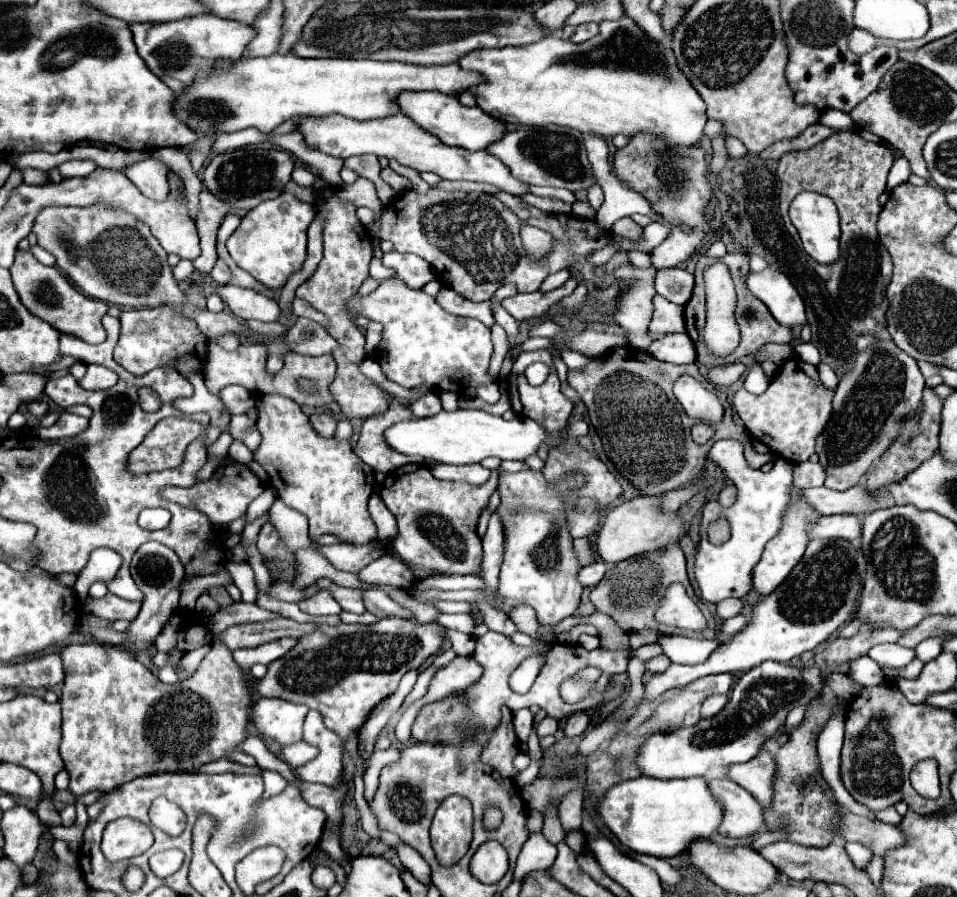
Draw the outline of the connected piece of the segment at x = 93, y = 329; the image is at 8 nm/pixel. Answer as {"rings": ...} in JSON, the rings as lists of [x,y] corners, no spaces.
{"rings":[[[17,250],[15,262],[11,266],[11,276],[15,290],[21,298],[21,304],[37,318],[49,322],[61,334],[71,334],[81,340],[91,340],[91,344],[99,344],[105,340],[105,330],[101,326],[101,318],[107,314],[109,306],[101,300],[87,298],[85,294],[77,292],[69,280],[55,266],[45,266],[35,260],[29,250]]]}

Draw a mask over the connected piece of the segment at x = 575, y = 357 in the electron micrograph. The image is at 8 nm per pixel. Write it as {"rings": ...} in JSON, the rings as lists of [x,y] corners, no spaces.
{"rings":[[[565,350],[565,352],[561,352],[561,358],[563,358],[563,362],[567,364],[569,370],[581,370],[581,368],[585,368],[585,366],[591,362],[587,356],[583,356],[583,354],[575,352],[575,350]]]}

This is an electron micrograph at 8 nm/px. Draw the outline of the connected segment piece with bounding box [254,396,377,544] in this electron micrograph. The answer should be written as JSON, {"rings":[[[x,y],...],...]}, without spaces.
{"rings":[[[261,396],[257,400],[257,411],[259,416],[257,428],[262,439],[258,449],[254,452],[254,460],[267,470],[271,484],[277,490],[277,496],[287,506],[293,506],[295,510],[307,516],[310,538],[317,538],[321,534],[333,534],[341,538],[343,542],[351,542],[351,544],[369,544],[377,540],[377,530],[367,510],[369,496],[373,494],[375,472],[357,454],[353,454],[351,444],[347,440],[339,442],[335,438],[325,440],[317,436],[309,424],[309,418],[289,398]]]}

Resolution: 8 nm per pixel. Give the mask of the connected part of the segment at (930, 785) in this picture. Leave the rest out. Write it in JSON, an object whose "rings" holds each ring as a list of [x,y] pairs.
{"rings":[[[925,760],[919,762],[911,770],[911,786],[925,798],[939,796],[939,776],[937,776],[937,762]]]}

